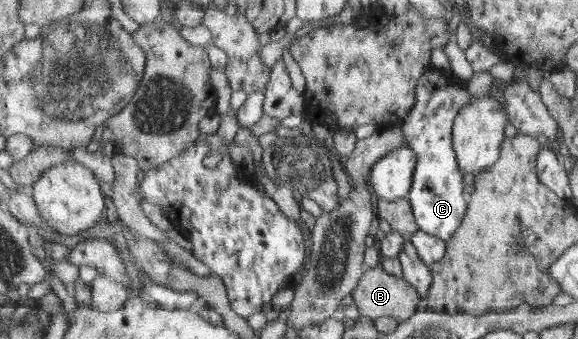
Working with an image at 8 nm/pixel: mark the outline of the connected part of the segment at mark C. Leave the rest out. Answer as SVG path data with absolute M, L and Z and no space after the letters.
M436 66L430 67L420 79L418 101L401 124L408 139L408 146L418 153L418 166L414 173L414 185L408 200L411 203L418 227L441 240L447 241L462 226L469 203L465 201L463 172L453 143L454 121L472 97L466 89L467 81Z

